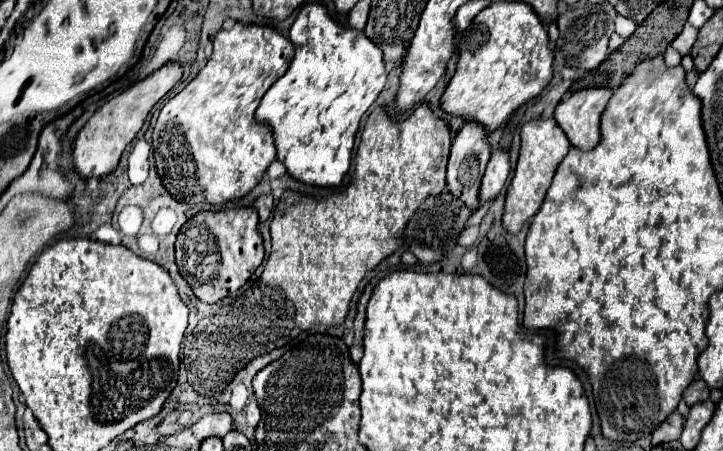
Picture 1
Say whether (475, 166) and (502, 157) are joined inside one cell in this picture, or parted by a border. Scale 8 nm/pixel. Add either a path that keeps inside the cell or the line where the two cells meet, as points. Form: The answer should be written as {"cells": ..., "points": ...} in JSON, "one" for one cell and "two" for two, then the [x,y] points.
{"cells":"two","points":[[476,209],[476,207],[478,206],[478,193],[480,190],[481,180],[483,179],[487,164],[491,159],[492,151]]}

